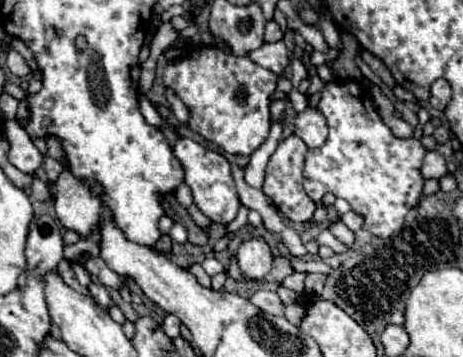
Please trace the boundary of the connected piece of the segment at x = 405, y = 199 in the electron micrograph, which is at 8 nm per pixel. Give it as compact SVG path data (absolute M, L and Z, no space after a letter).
M333 80L321 90L317 110L325 116L329 136L325 146L309 150L305 160L305 192L319 202L327 192L351 204L351 210L365 218L363 228L379 238L401 230L405 214L419 204L423 176L421 162L425 148L415 138L397 138L377 114L369 90L353 80Z

